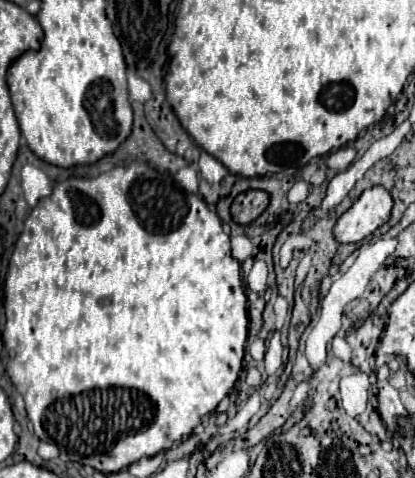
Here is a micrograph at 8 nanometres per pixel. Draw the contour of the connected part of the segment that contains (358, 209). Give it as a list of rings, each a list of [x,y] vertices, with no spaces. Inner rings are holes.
[[[384,187],[366,189],[356,203],[336,221],[334,235],[338,243],[356,243],[388,223],[392,215],[392,195]]]

